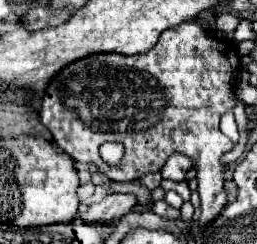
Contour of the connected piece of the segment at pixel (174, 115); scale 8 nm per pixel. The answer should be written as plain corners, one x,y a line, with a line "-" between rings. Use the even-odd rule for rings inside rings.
187,20
187,22
183,22
183,24
175,26
175,28
165,30
165,32
159,36
159,42
157,42
149,52
135,54
135,56
129,56
129,58
127,58
127,56
121,56
121,54
95,54
95,56
87,56
87,58
83,58
83,60
77,60
77,62
69,64
67,68
63,68
63,70
51,80
51,84
49,84
47,92
45,92
45,98
43,98
43,106
41,106
39,118
41,118
41,122
49,128
49,132
53,134
53,138
55,138
55,142
57,142
57,146
59,146
63,152
67,152
73,160
83,162
83,164
95,162
97,168
99,168
99,172
103,172
107,178
111,178
111,180
115,180
115,182
129,182
129,180
137,180
137,178
141,178
141,176
145,176
145,174
149,174
149,172
159,172
159,170
163,168
163,164
167,162
167,158
169,158
171,154
175,154
175,152
181,152
181,154
189,156
189,158
193,160
193,168
197,170
197,180
199,180
199,196
201,196
201,218
199,218
201,226
199,226
199,228
205,228
205,226
209,226
209,224
223,212
223,208
229,204
227,194
225,194
225,190
223,190
225,166
221,164
221,156
223,156
225,152
233,150
233,142
231,142
227,136
223,136
223,132
219,130
219,118
221,118
227,110
231,110
231,108
235,106
235,100
237,100
237,98
235,98
235,80
237,80
237,76
239,76
239,56
237,56
235,46
231,46
231,52
229,52
229,46
227,46
223,40
215,40
215,38
209,36
209,32
205,32
195,20
-
103,142
121,142
121,144
125,146
125,154
123,154
123,160
121,160
119,164
111,166
111,164
107,164
107,162
101,160
101,156
99,156
99,146
101,146

